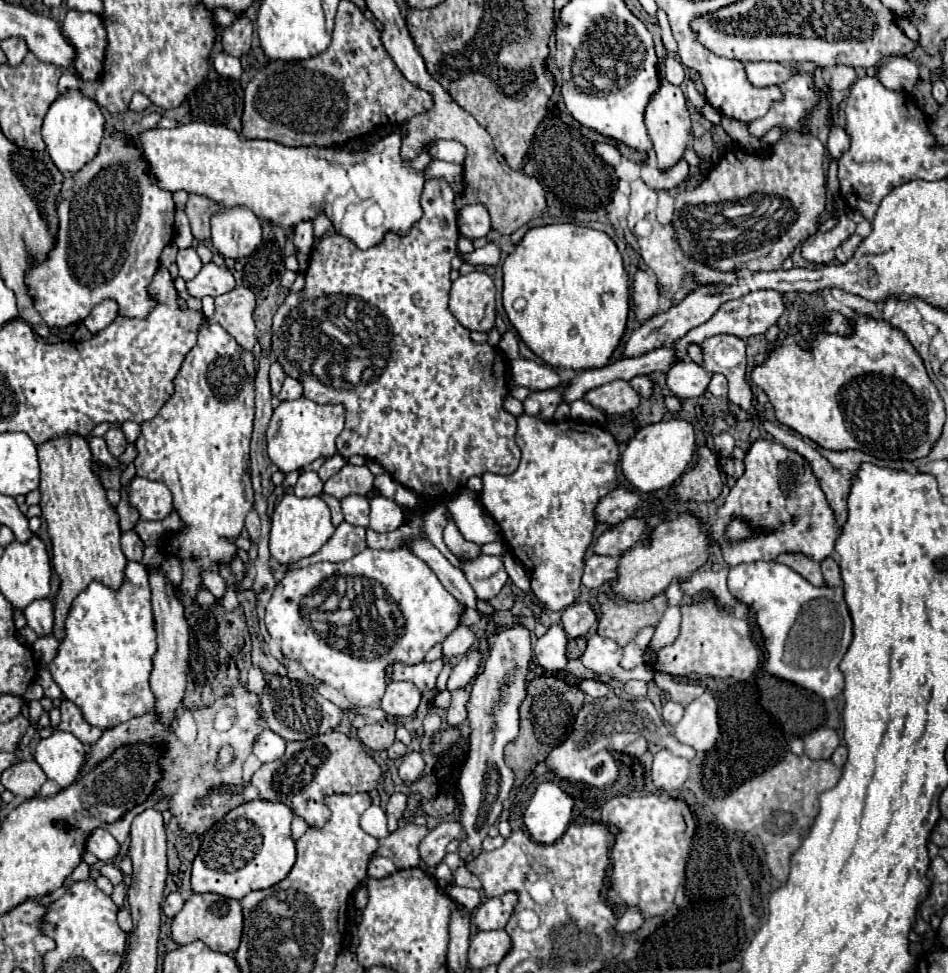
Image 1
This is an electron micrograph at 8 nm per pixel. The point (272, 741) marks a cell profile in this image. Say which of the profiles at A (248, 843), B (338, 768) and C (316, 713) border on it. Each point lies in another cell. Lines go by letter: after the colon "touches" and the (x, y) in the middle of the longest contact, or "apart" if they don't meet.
A: apart
B: touches (279, 757)
C: touches (277, 734)

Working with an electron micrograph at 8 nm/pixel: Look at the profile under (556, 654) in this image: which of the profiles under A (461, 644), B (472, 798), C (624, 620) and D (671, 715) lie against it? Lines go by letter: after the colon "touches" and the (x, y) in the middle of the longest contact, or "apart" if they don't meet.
A: apart
B: touches (532, 649)
C: apart
D: apart

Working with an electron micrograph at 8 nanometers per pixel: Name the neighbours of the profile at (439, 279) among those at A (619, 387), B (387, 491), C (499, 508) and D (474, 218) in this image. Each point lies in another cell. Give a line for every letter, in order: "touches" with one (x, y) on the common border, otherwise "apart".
A: apart
B: touches (393, 478)
C: touches (520, 455)
D: touches (457, 223)

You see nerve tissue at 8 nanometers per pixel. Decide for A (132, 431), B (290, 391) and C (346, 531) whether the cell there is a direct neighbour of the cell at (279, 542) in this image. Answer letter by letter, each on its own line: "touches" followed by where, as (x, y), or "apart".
A: apart
B: apart
C: touches (317, 551)

